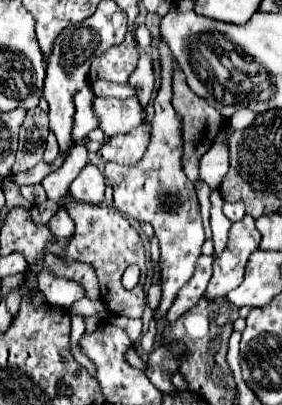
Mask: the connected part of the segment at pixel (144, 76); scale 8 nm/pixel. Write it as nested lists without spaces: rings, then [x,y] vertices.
[[[141,53],[141,59],[139,59],[139,65],[137,69],[131,73],[129,81],[127,81],[131,87],[135,87],[137,91],[137,97],[139,97],[139,103],[141,105],[147,105],[149,99],[151,99],[151,91],[153,91],[153,67],[151,67],[151,55],[147,53]]]

